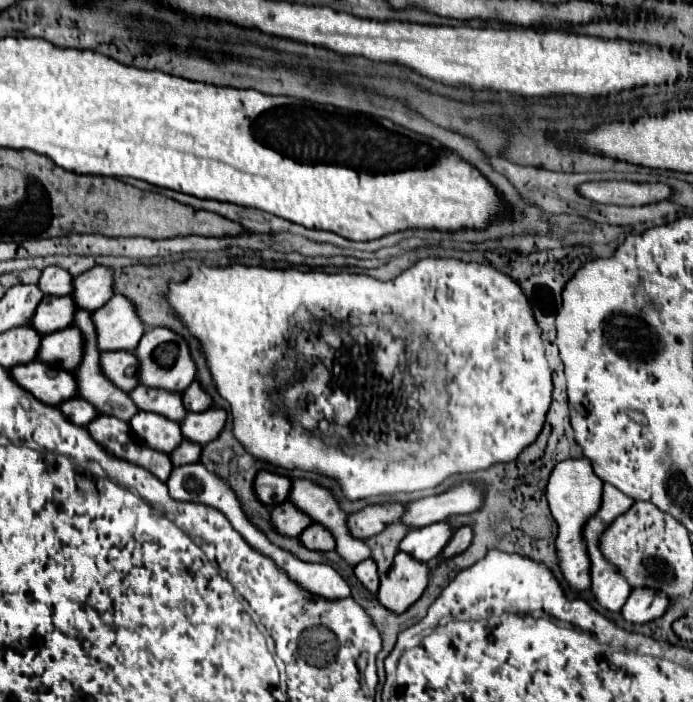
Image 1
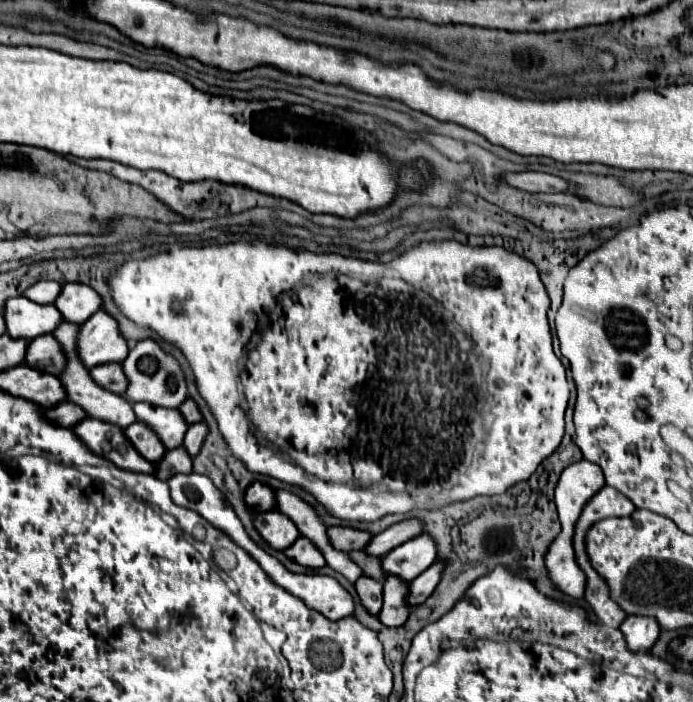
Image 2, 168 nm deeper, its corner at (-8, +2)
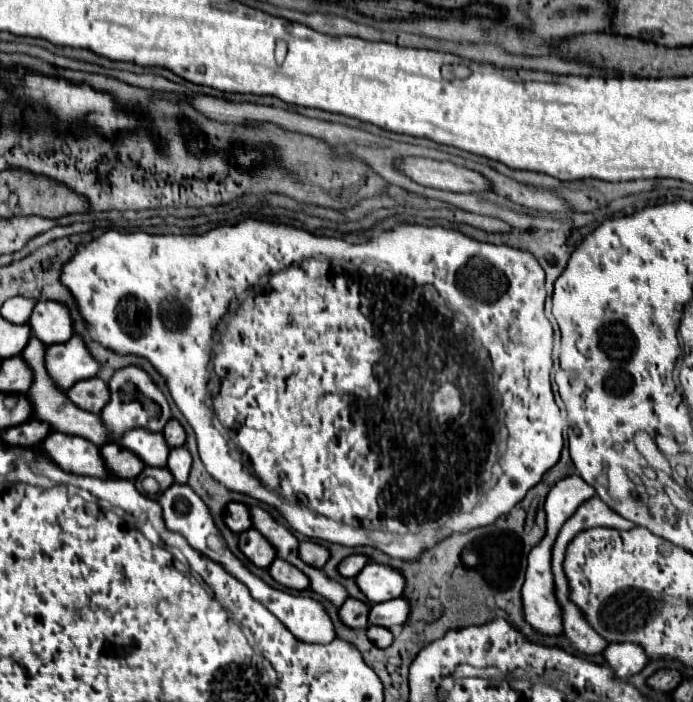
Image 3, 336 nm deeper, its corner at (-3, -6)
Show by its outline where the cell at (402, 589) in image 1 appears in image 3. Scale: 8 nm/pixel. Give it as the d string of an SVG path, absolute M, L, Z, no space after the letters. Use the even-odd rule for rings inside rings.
M370 626L368 628L368 638L372 644L376 644L378 648L388 648L392 644L392 632L388 628L380 628L380 626Z

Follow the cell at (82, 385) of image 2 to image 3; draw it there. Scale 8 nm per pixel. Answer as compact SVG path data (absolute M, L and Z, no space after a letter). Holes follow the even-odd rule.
M30 338L28 346L24 348L22 356L26 358L26 362L30 362L32 372L34 372L34 386L28 392L28 398L34 406L34 418L48 422L52 426L52 430L64 432L64 434L74 434L74 436L82 436L98 446L104 446L108 442L114 442L118 438L112 438L112 434L108 434L108 428L104 428L104 422L100 422L100 416L88 412L88 410L80 410L76 404L70 402L68 394L64 390L56 390L56 386L52 386L52 378L48 378L46 370L44 370L44 350L48 350L48 346L44 346L44 342L36 342L36 338Z

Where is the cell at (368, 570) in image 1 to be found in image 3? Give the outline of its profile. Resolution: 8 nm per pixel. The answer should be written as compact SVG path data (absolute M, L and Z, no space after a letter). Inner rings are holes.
M348 598L340 606L340 618L350 628L366 628L368 626L368 614L370 614L370 606L362 600L356 600L356 598Z

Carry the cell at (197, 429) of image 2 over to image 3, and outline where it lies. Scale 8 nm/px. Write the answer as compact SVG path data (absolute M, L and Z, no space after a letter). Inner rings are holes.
M186 446L172 448L172 450L170 450L170 456L168 456L168 470L170 470L172 476L174 476L174 482L184 484L184 482L188 480L190 466L192 466L192 456L190 456L190 452L188 452Z

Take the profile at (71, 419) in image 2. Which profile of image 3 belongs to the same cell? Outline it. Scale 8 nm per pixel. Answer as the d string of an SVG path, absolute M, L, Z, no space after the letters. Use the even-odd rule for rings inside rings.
M32 418L30 422L24 422L24 426L12 426L12 430L4 430L2 438L10 446L36 446L42 444L50 432L52 430L48 430L44 422L36 422Z

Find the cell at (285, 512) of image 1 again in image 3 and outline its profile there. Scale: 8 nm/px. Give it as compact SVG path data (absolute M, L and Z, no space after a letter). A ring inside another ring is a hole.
M246 530L238 536L238 546L240 550L260 568L270 566L276 560L276 550L268 546L268 540L258 532L258 530Z

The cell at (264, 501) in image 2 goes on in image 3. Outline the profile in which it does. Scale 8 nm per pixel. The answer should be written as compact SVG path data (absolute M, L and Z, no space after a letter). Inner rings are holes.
M230 502L224 510L224 522L232 532L244 532L248 530L252 524L252 520L248 518L248 506L242 502Z

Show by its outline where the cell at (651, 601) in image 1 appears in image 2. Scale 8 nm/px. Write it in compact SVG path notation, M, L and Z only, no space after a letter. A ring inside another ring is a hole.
M627 616L619 630L623 632L627 648L631 652L649 652L661 632L653 622L653 618L641 618L641 616L633 616L633 618Z

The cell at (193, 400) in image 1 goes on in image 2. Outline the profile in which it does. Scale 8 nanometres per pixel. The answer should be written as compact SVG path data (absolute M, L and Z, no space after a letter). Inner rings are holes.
M185 400L185 402L179 406L179 412L181 412L181 416L185 418L187 424L201 422L201 414L199 414L199 410L197 410L197 406L195 406L193 400Z

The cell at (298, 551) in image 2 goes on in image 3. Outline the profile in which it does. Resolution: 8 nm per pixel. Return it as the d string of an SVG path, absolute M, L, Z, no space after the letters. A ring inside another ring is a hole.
M276 558L270 566L270 574L272 578L286 586L286 588L294 588L294 590L306 590L310 588L308 576L302 570L296 570L296 566L288 566L288 562L280 562L280 558Z

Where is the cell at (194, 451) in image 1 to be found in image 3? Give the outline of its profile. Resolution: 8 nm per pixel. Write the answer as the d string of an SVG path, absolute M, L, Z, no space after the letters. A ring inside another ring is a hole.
M146 466L143 469L142 473L137 477L134 484L136 484L137 482L140 483L142 479L146 477L156 478L162 490L166 490L168 486L172 486L172 484L174 484L174 478L172 478L172 474L170 474L170 470L166 470L166 468L152 468L152 466Z

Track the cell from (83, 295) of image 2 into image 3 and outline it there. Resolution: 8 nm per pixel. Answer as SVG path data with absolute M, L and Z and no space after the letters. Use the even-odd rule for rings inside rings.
M38 302L28 324L32 328L32 334L48 346L66 342L74 334L70 310L66 306L60 306L60 302Z

